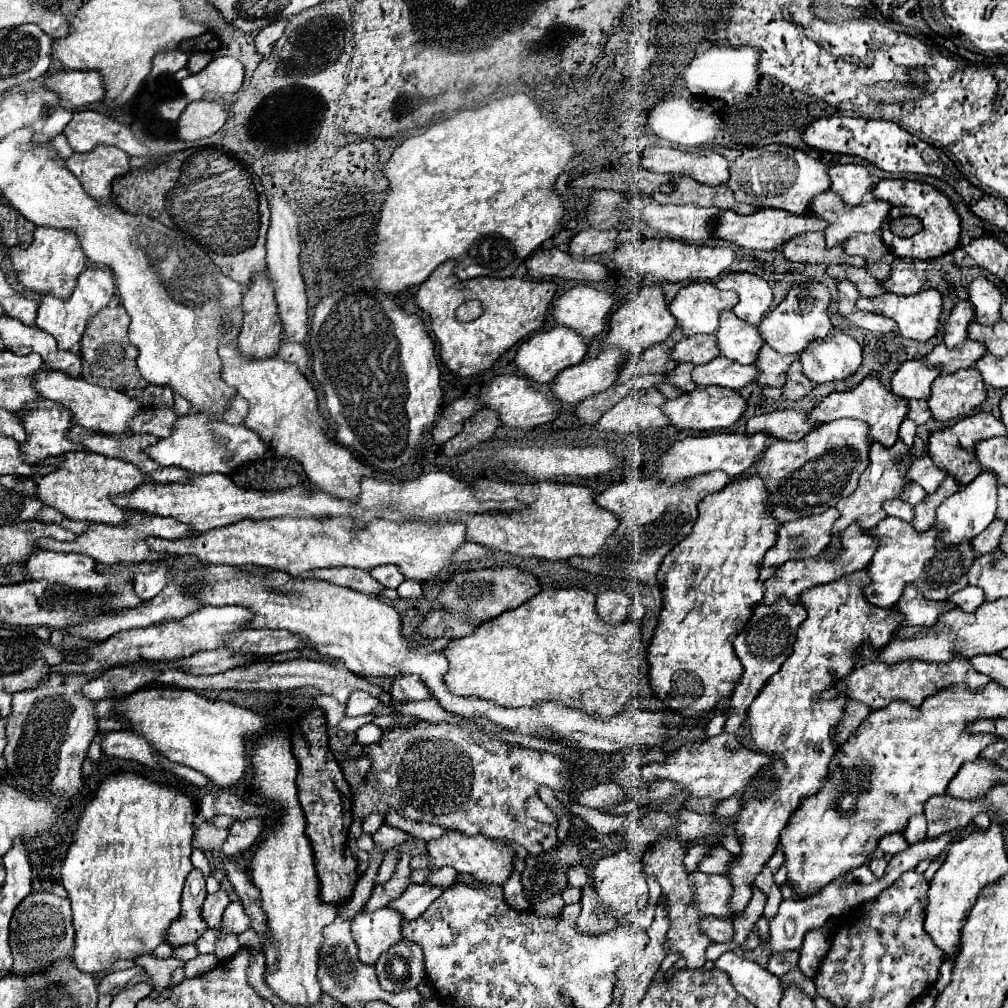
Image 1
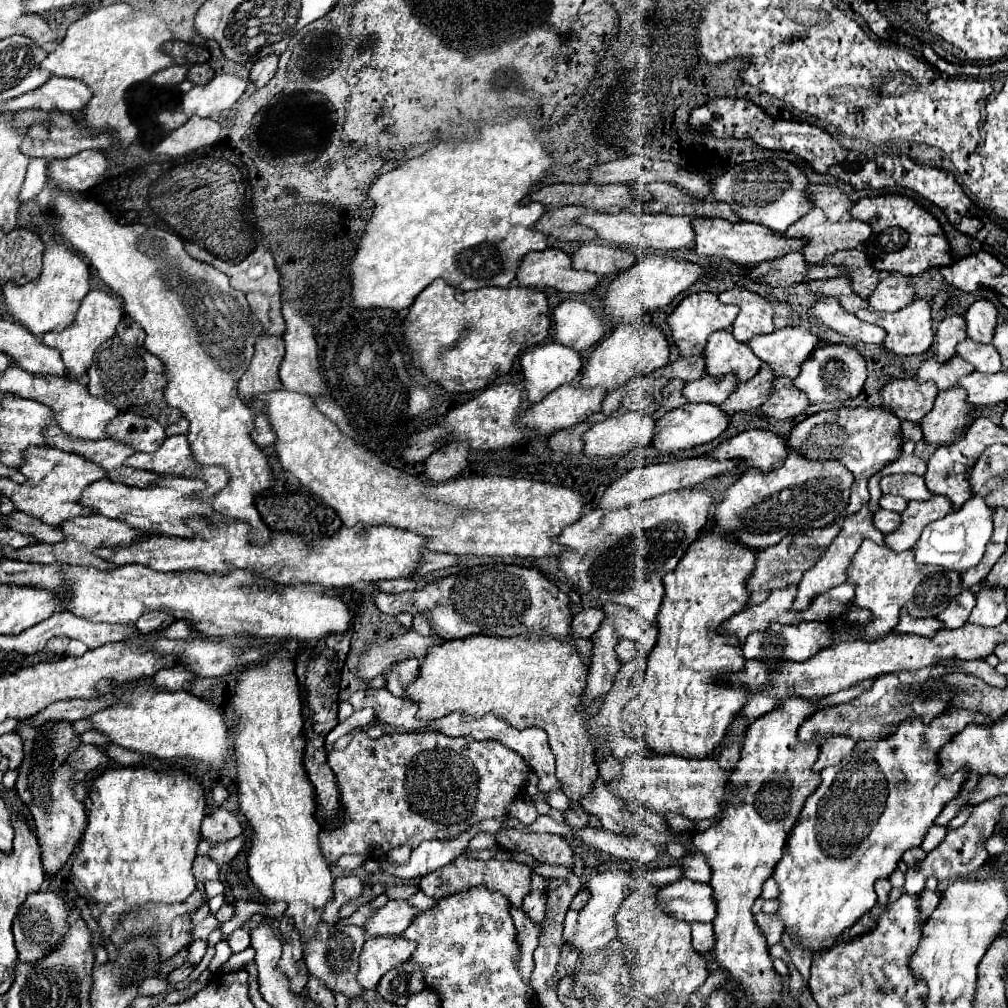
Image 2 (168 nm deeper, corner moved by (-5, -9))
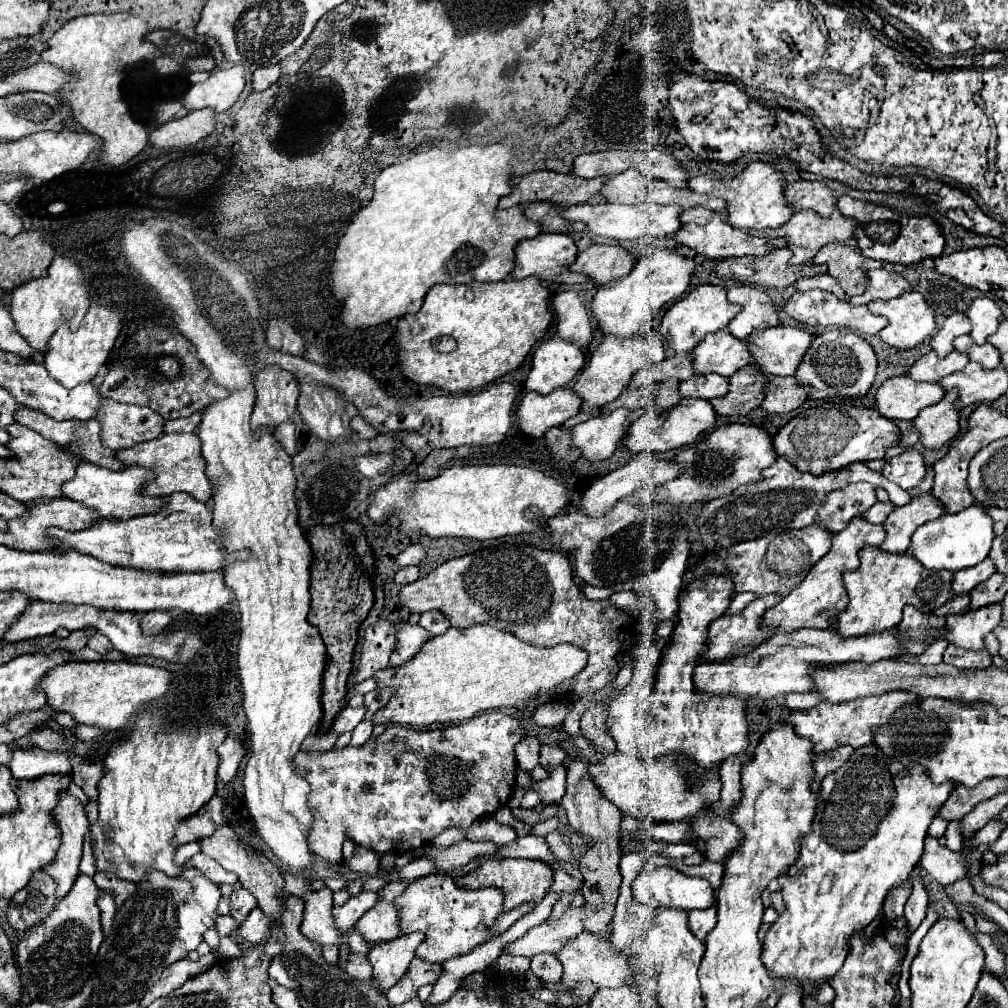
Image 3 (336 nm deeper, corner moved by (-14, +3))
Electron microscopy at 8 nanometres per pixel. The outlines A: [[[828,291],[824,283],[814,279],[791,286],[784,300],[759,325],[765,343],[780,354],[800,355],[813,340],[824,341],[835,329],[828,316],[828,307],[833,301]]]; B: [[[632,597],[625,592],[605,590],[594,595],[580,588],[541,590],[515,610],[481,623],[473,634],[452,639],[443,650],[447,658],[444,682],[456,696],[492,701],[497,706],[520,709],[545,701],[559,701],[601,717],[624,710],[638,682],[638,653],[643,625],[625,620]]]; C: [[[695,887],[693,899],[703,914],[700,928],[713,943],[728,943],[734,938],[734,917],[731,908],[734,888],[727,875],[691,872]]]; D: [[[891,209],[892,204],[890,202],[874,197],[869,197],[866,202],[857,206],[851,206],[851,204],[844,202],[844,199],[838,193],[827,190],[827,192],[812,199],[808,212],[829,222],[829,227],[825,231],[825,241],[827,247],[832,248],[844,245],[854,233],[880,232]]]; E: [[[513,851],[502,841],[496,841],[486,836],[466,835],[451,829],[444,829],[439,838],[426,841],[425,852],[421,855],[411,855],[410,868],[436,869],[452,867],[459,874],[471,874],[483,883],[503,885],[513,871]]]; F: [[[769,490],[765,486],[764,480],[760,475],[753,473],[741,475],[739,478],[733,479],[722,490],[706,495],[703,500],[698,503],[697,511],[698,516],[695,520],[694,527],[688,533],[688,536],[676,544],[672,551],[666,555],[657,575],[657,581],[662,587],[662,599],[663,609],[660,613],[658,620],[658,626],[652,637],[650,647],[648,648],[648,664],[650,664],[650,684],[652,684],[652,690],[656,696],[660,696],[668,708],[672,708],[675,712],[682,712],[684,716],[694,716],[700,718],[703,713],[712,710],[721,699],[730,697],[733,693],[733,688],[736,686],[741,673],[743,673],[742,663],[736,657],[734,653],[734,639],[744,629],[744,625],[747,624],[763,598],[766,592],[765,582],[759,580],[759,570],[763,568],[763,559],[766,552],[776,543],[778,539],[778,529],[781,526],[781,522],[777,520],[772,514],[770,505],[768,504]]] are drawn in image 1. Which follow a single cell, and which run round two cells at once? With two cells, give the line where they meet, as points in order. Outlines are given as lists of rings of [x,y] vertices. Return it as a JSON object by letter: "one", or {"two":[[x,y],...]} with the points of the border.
{"A":"one","B":{"two":[[596,595],[595,607],[602,618],[616,624],[625,620]]},"C":{"two":[[703,916],[715,915],[731,919]]},"D":"one","E":"one","F":"one"}

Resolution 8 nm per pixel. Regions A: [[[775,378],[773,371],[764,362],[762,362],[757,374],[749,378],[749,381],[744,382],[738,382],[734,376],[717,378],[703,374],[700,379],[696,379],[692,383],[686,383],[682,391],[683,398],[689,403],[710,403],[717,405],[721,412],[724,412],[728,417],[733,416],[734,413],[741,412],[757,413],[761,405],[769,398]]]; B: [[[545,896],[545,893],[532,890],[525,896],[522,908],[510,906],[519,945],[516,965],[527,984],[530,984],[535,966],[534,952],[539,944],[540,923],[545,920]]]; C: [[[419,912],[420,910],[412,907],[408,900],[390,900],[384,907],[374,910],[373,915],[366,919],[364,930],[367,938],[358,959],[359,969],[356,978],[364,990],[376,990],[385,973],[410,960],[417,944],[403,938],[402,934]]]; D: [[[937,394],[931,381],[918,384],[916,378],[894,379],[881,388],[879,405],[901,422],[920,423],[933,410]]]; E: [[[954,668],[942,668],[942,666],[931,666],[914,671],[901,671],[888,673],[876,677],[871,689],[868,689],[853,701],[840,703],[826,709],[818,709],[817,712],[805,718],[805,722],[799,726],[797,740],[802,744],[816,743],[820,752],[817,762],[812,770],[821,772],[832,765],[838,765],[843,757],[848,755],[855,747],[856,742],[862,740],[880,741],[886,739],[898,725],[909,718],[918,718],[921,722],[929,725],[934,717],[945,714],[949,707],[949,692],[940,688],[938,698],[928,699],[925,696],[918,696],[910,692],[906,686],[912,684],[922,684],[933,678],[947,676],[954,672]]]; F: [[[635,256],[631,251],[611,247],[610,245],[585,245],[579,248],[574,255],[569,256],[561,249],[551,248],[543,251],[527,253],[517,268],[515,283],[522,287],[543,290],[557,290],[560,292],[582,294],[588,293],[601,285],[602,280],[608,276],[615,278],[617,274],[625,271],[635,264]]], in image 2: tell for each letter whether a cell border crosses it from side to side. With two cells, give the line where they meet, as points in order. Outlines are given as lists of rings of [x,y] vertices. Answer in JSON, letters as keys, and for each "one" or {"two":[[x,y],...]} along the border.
{"A":{"two":[[737,381],[736,386],[718,406]]},"B":{"two":[[522,907],[524,913],[535,924],[539,925]]},"C":{"two":[[401,936],[384,936],[367,937]]},"D":"one","E":{"two":[[855,742],[842,735],[835,735],[830,736],[819,745]]},"F":{"two":[[572,256],[571,265],[574,268],[589,270],[601,280]]}}

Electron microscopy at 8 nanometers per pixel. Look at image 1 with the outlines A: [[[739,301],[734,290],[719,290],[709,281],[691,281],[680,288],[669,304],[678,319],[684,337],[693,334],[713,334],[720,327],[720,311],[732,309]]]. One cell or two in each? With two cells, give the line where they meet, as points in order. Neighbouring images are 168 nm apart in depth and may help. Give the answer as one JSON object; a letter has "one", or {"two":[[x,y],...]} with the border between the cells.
{"A":"one"}

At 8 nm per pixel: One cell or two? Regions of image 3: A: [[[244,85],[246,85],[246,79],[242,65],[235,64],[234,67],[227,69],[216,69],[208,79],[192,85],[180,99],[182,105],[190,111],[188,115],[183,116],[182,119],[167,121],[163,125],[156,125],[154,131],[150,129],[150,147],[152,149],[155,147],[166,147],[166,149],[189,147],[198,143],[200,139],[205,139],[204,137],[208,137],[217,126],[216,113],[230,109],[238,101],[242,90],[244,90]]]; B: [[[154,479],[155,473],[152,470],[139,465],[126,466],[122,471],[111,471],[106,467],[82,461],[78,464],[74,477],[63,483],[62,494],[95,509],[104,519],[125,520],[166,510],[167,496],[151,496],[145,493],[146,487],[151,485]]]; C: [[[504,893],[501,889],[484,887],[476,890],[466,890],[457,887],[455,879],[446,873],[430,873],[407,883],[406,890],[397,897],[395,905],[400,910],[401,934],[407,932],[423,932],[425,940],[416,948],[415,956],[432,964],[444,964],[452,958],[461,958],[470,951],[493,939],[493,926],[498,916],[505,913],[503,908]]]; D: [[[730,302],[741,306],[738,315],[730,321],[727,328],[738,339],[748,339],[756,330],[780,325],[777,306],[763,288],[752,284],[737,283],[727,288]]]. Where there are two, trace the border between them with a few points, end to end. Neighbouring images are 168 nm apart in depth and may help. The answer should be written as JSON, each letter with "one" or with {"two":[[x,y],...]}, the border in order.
{"A":{"two":[[190,111],[197,108],[210,107],[216,112]]},"B":"one","C":"one","D":"one"}

